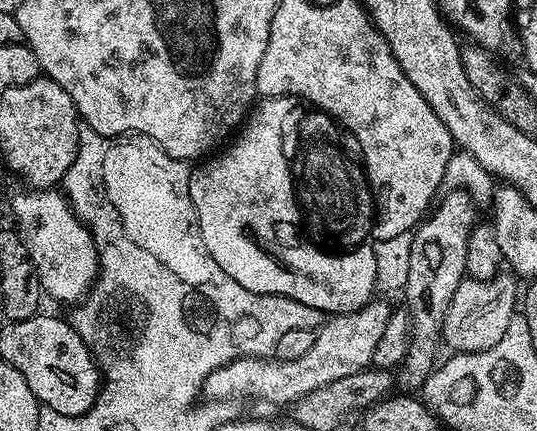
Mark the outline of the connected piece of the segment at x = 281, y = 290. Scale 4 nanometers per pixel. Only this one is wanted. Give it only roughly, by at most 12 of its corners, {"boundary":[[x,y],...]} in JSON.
{"boundary":[[263,98],[189,180],[199,235],[241,288],[327,316],[372,301],[376,256],[295,234]]}

